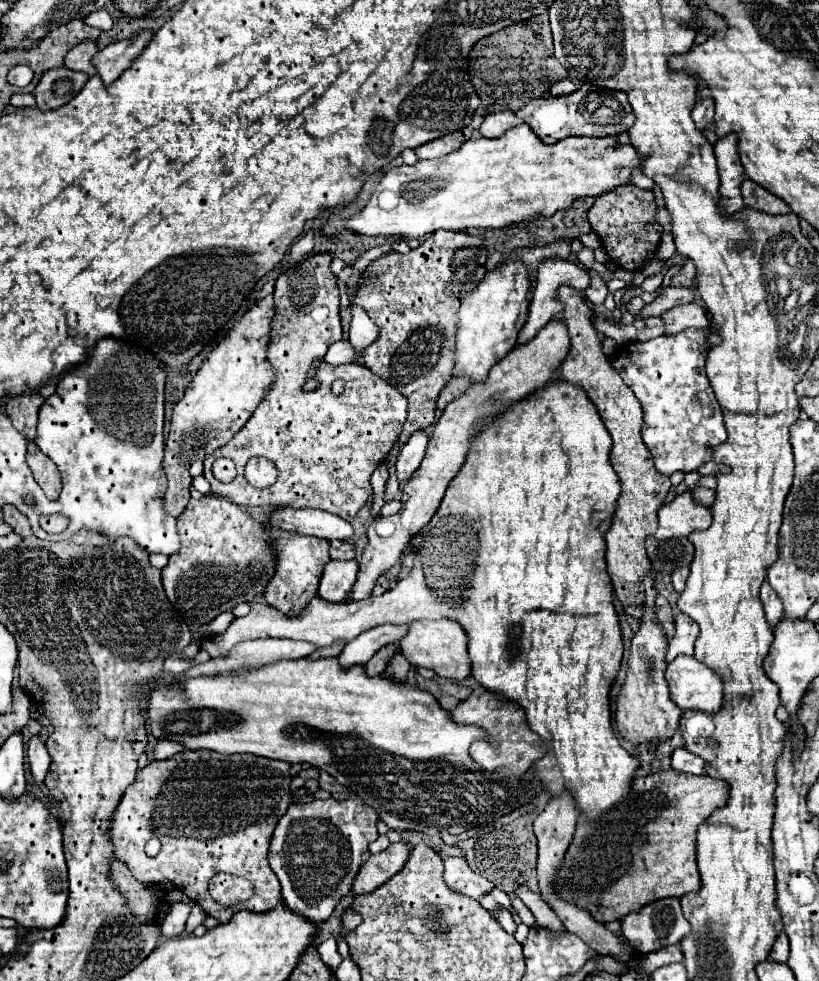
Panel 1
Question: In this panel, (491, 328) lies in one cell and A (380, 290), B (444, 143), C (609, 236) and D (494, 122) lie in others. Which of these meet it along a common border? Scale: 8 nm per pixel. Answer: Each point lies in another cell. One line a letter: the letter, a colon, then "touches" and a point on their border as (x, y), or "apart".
A: touches (458, 321)
B: apart
C: apart
D: apart

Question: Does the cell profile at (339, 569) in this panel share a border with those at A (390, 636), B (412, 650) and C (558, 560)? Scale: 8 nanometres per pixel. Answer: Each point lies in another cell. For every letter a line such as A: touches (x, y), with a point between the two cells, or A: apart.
A: apart
B: apart
C: touches (330, 601)

